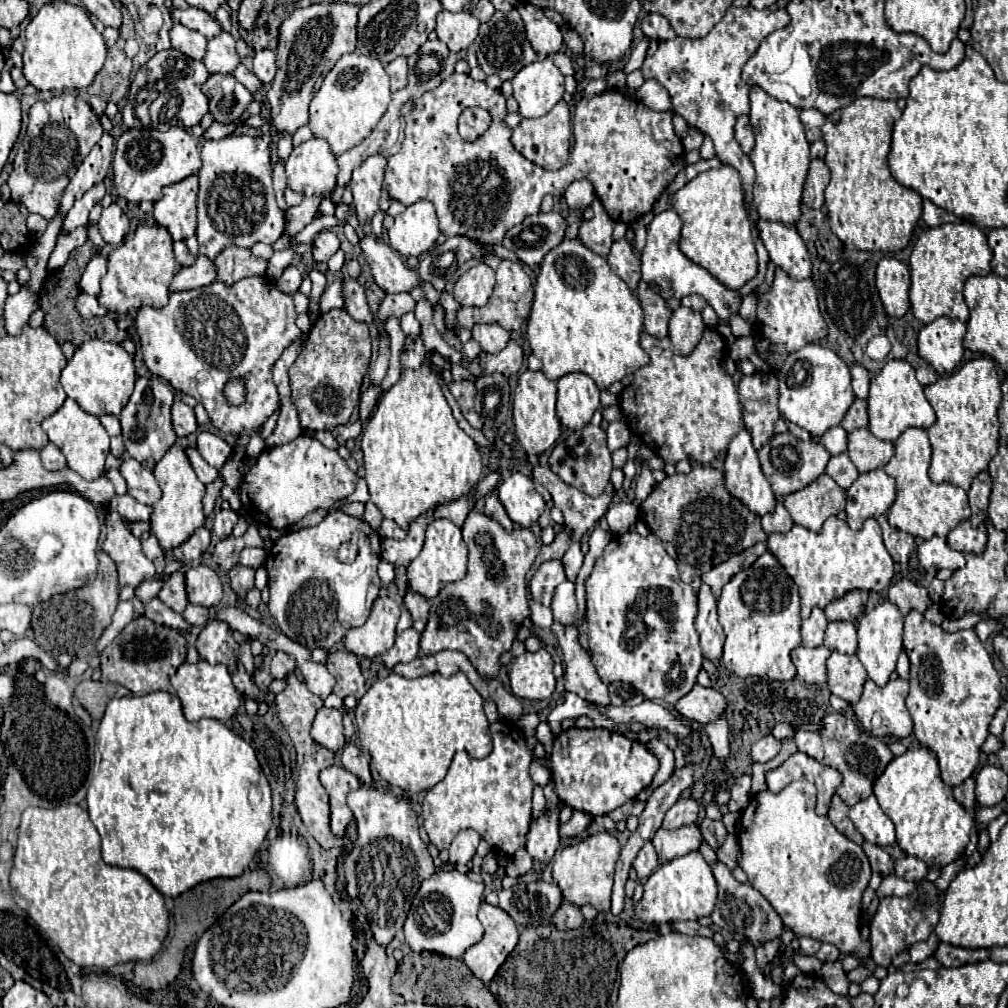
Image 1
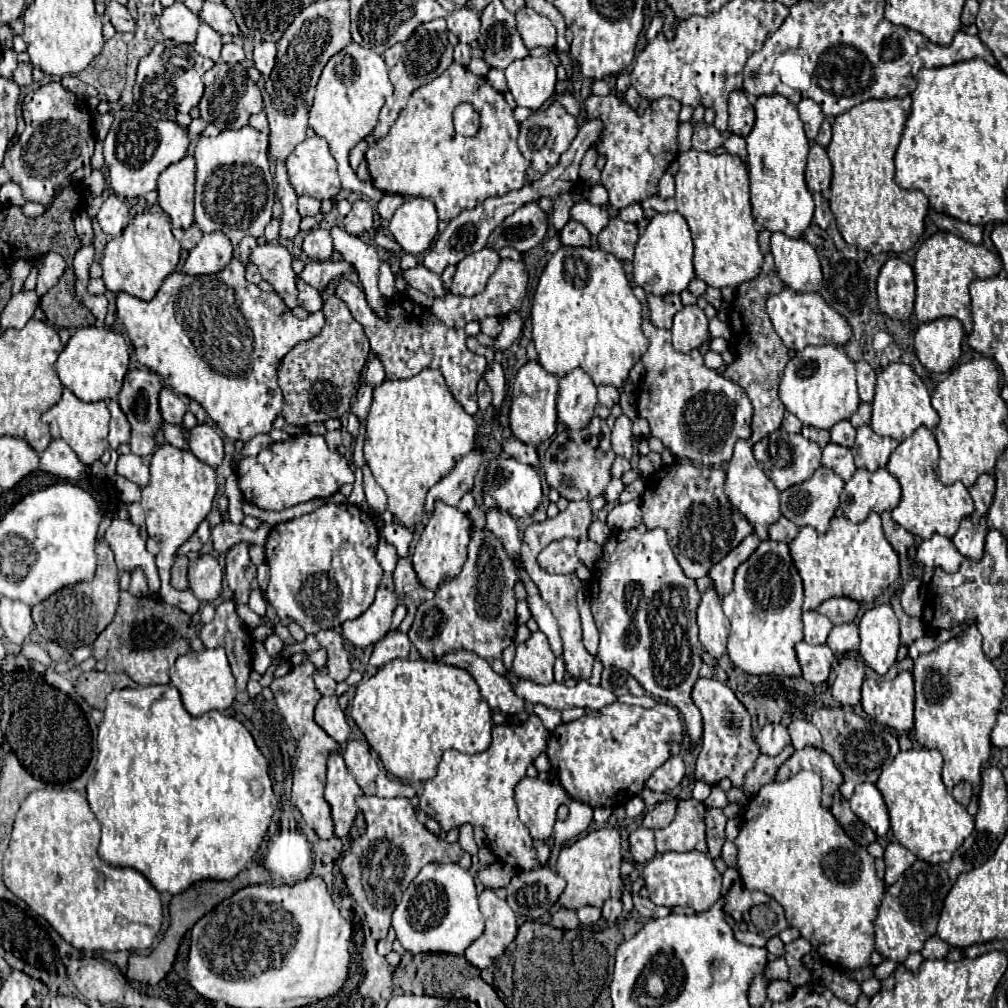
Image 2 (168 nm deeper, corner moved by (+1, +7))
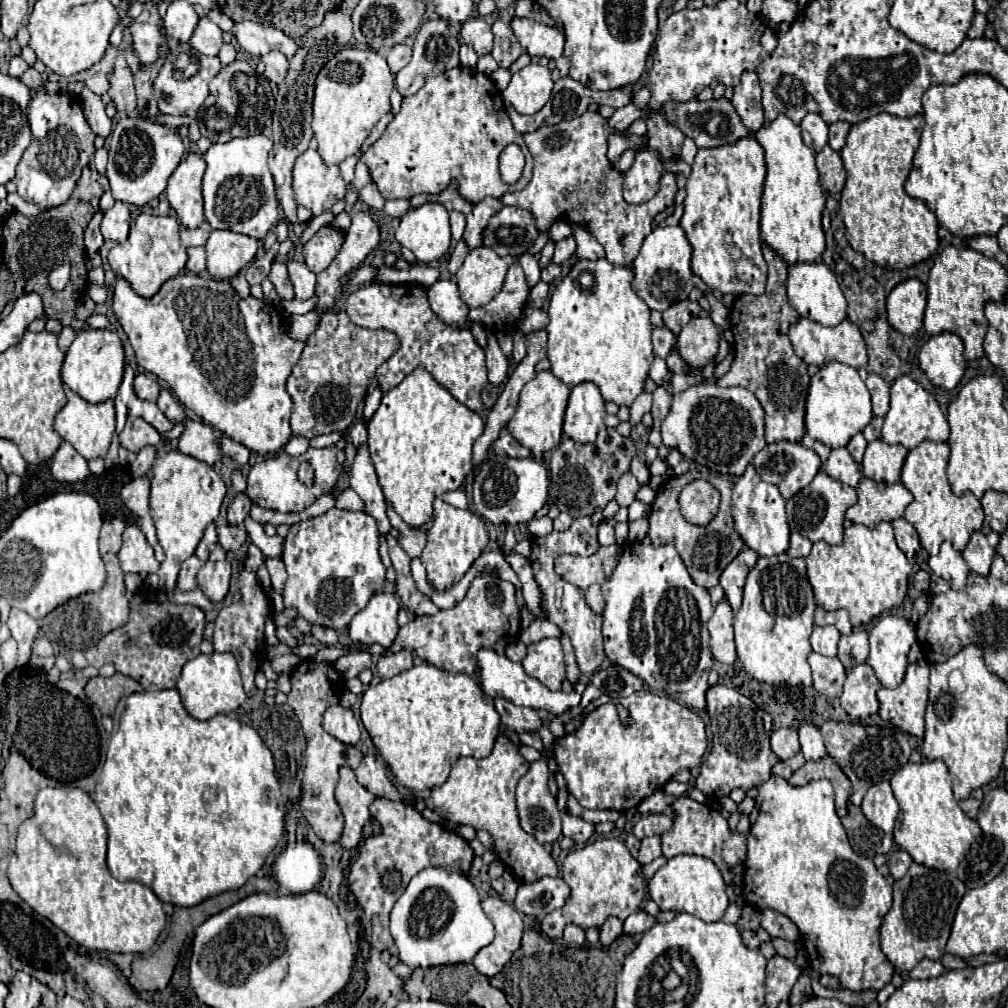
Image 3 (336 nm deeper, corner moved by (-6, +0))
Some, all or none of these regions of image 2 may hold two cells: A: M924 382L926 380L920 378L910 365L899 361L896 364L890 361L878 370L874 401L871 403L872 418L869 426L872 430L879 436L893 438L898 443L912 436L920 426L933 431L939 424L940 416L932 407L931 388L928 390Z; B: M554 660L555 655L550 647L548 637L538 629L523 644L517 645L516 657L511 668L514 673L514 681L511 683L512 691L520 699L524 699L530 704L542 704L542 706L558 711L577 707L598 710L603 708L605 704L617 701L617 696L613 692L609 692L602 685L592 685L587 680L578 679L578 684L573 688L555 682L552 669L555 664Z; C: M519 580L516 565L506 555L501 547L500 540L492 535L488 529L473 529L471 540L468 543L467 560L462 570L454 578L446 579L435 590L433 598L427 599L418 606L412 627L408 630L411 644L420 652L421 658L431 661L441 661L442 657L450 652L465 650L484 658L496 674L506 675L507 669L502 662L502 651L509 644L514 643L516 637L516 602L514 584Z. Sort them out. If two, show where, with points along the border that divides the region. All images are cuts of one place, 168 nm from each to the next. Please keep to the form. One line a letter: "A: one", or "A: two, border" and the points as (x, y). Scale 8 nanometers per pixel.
A: one
B: two, border (514, 675), (528, 677), (542, 684), (554, 682)
C: one

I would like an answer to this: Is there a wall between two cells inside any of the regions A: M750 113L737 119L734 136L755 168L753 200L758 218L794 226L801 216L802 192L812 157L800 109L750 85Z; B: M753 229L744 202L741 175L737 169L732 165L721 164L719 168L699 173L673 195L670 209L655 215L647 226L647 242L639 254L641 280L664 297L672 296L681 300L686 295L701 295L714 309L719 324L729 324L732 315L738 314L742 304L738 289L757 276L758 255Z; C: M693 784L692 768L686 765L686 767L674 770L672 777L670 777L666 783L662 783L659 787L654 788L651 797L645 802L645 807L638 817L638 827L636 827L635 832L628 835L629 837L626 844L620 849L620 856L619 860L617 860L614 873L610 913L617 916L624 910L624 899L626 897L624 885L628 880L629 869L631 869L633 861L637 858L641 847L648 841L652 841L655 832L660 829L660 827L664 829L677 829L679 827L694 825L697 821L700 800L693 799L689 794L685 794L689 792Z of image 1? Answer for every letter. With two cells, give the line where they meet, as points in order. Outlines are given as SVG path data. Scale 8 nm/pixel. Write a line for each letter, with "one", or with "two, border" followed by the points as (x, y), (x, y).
A: two, border (748, 115), (754, 139), (754, 146), (748, 156)
B: two, border (670, 207), (682, 222), (678, 248), (689, 259), (706, 268), (720, 282), (737, 290)
C: two, border (685, 794), (664, 813), (662, 826)

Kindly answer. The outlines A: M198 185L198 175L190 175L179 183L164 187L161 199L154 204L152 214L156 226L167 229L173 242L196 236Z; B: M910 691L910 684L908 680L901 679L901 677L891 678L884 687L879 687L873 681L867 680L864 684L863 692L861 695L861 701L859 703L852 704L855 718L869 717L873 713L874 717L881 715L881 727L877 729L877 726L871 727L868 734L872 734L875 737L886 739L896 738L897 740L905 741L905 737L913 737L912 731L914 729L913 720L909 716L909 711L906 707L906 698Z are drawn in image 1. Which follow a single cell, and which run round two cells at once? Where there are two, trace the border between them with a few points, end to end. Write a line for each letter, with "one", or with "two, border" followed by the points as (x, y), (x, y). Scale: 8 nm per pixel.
A: one
B: one

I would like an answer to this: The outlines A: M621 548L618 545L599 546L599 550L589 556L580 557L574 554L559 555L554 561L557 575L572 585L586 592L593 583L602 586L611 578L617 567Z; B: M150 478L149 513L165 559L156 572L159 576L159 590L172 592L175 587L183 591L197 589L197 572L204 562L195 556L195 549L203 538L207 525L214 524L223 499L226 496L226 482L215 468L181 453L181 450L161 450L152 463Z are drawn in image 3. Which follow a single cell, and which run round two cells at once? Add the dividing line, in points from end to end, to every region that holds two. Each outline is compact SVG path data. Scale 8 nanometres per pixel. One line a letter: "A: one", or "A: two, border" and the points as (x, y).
A: one
B: two, border (193, 554), (180, 565), (176, 586)

